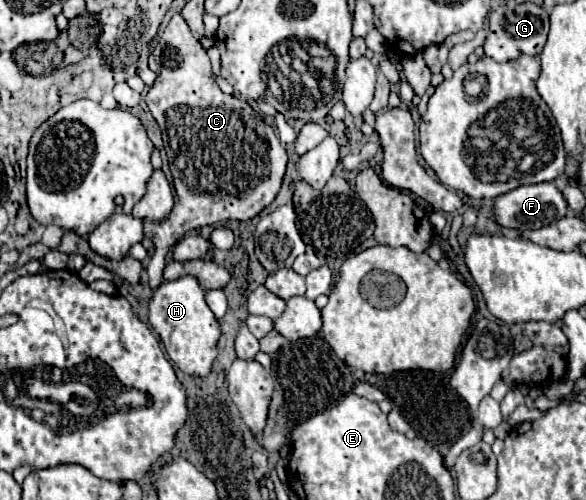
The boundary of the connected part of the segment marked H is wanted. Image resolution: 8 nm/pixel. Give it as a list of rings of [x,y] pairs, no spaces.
[[[182,276],[176,280],[162,280],[154,290],[148,304],[148,320],[156,334],[160,336],[170,360],[184,372],[192,376],[208,376],[212,362],[216,358],[216,342],[220,338],[220,326],[210,308],[204,302],[204,290],[192,276]]]

